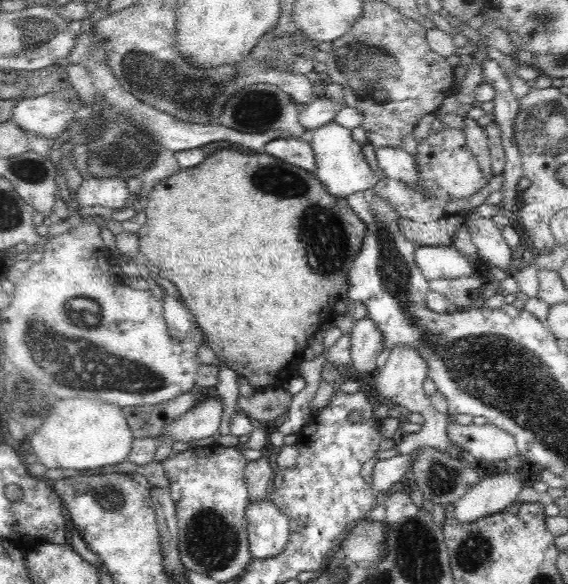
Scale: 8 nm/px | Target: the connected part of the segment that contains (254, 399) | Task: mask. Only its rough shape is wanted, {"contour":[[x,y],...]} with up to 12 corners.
{"contour":[[282,387],[239,395],[244,415],[266,424],[285,419],[293,394]]}

